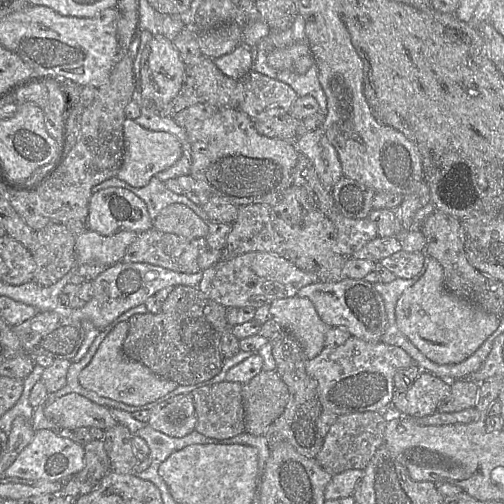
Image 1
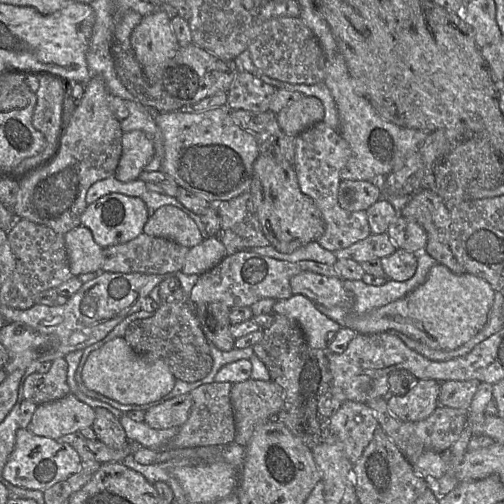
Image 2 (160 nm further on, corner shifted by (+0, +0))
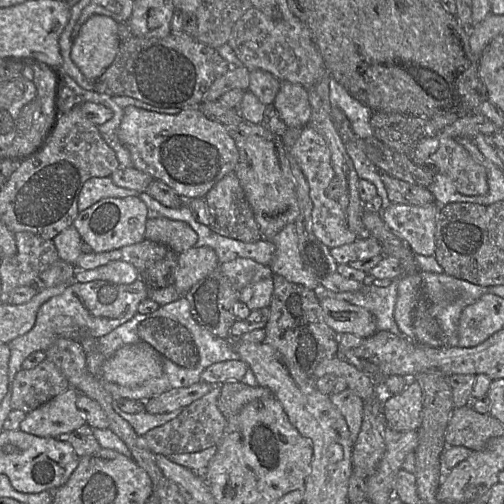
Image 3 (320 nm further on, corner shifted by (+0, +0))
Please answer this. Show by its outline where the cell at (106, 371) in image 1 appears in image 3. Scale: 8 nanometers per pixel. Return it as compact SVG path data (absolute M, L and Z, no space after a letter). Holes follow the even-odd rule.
M144 342L122 346L101 367L103 380L126 387L141 385L162 373L162 355Z

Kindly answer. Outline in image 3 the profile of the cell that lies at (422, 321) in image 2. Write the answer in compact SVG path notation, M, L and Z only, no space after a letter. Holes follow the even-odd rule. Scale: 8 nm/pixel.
M320 300L326 324L336 333L351 333L366 339L377 332L374 316L365 308L344 300Z

